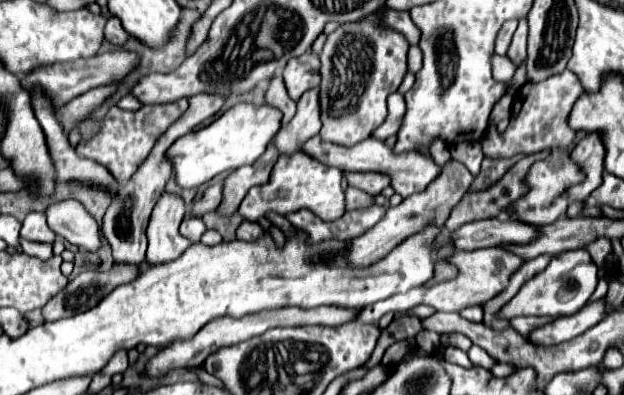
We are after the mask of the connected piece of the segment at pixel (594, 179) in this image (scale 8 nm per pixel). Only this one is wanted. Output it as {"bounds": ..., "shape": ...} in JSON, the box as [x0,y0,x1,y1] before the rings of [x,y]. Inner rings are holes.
{"bounds":[566,135,604,201],"shape":[[[586,135],[576,147],[570,151],[570,159],[584,171],[584,181],[572,185],[566,191],[570,201],[586,201],[588,195],[600,187],[602,171],[604,171],[604,145],[600,143],[598,135]]]}

